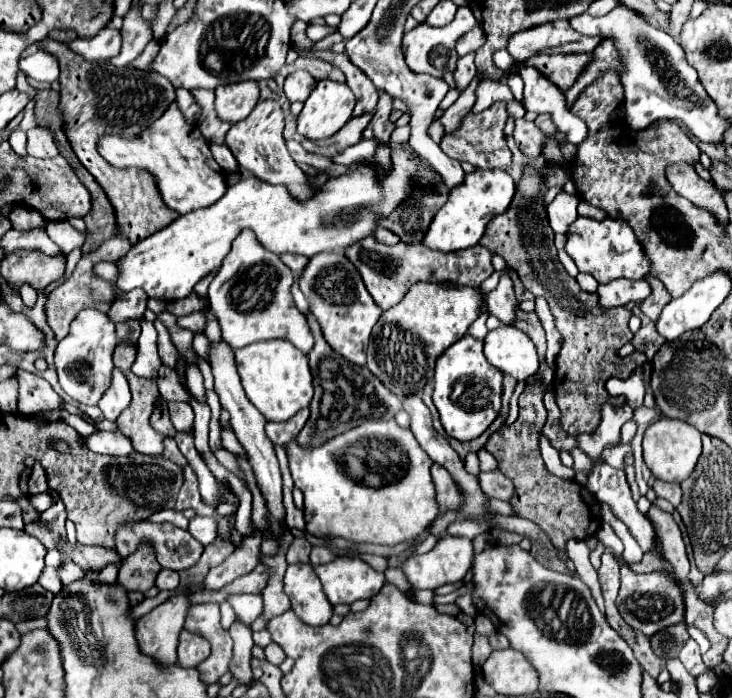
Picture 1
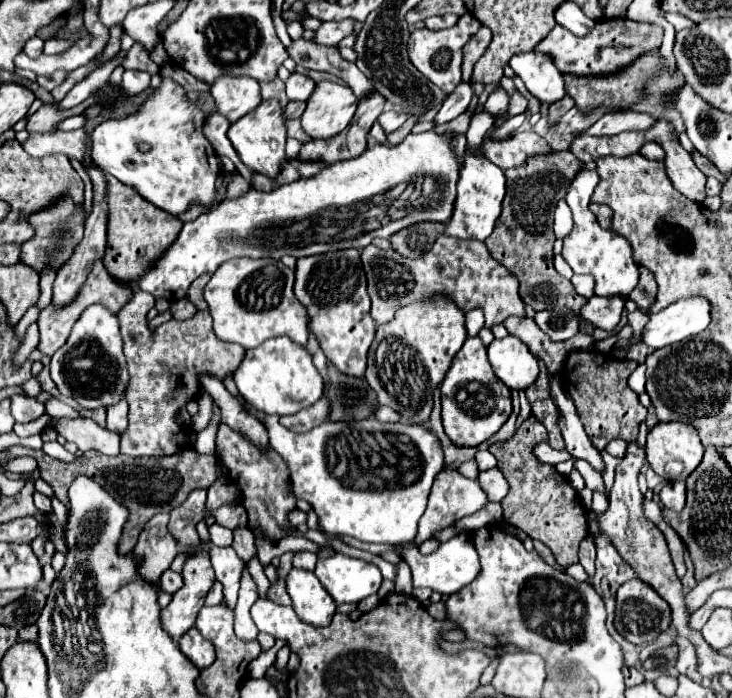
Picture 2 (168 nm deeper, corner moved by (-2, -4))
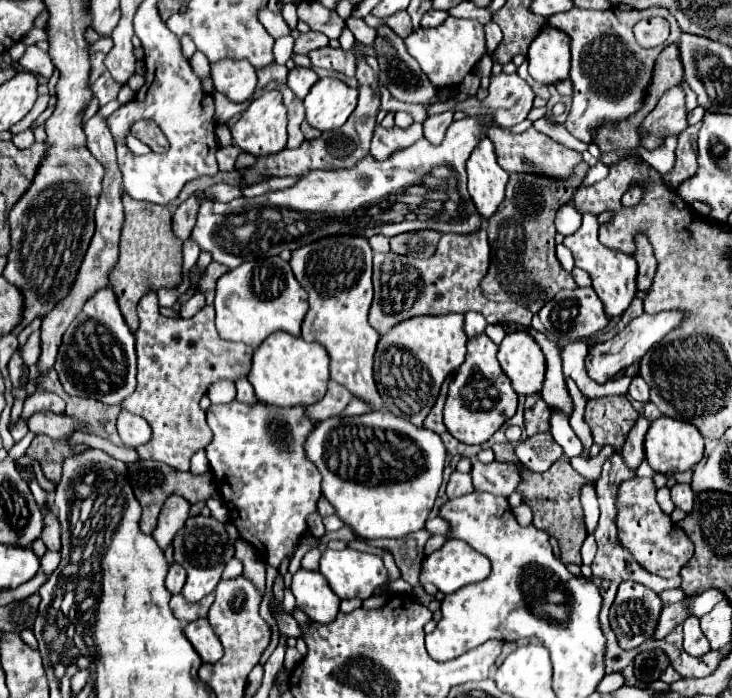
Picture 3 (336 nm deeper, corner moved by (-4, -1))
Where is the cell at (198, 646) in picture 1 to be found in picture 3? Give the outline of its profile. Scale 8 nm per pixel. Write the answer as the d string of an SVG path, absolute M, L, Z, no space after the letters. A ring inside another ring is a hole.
M194 620L184 628L186 638L190 640L190 644L194 646L194 650L200 654L202 662L216 662L222 656L222 644L218 640L218 636L214 634L214 630L210 628L208 620Z

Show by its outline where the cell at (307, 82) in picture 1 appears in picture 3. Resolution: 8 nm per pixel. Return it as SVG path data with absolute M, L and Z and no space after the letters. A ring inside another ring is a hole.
M296 66L294 70L288 72L288 88L298 96L298 98L304 98L310 88L316 84L318 76L312 68L300 68Z

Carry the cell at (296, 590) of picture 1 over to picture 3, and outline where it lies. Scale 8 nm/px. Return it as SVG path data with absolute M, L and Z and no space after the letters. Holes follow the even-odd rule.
M300 568L292 578L292 592L296 596L296 606L314 622L328 624L338 614L340 598L332 594L328 582L320 572L310 572Z

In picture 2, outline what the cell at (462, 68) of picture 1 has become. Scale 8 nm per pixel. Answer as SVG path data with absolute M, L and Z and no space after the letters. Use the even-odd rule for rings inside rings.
M458 85L458 89L454 89L454 93L444 101L444 105L440 107L440 111L436 113L434 117L434 125L444 125L452 119L456 119L458 115L462 115L468 105L470 105L470 99L472 99L472 89L470 85Z

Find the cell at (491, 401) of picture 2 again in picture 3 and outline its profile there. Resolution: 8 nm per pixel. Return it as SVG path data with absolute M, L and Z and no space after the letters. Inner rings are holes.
M486 334L470 338L466 360L450 382L444 404L444 424L450 434L464 444L484 444L516 412L518 396L496 360L496 350L498 346Z

